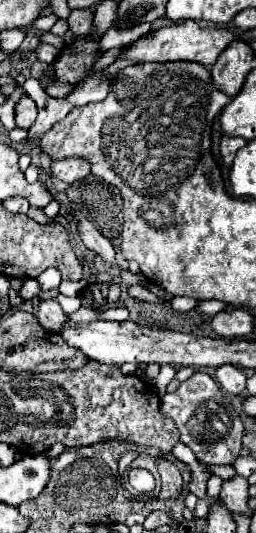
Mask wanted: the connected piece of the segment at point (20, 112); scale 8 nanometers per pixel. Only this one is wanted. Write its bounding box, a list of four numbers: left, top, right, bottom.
[16,95,36,129]

